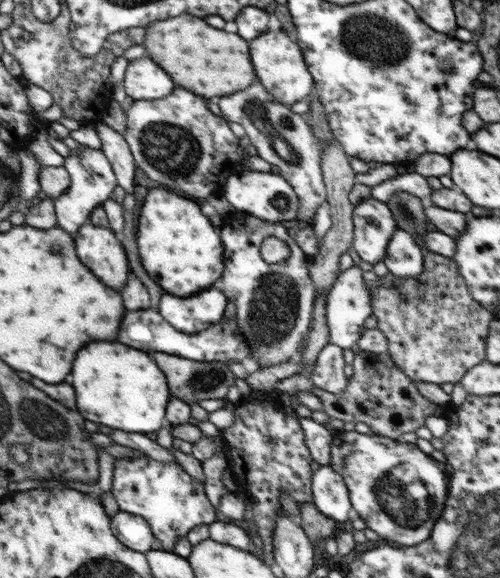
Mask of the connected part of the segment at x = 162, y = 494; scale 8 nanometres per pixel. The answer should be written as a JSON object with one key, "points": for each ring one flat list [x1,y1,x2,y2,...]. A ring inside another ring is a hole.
{"points":[[149,456,114,459,110,492,118,505,118,510,141,517,150,528,152,536,159,541,163,551,173,552,173,544,179,536,186,537,193,527,211,524,219,517,203,492,203,481,191,478,177,462,157,462]]}

